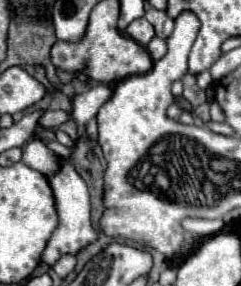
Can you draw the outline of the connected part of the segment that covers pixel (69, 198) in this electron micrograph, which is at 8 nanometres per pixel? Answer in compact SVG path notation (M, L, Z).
M61 165L61 171L51 177L51 189L53 189L53 197L55 197L55 207L57 207L57 215L59 215L59 225L57 229L53 231L45 251L43 251L43 257L41 261L45 265L53 265L63 253L77 253L81 247L89 245L95 241L95 231L89 223L89 191L87 191L87 185L85 181L77 175L77 171L71 167L71 165Z

